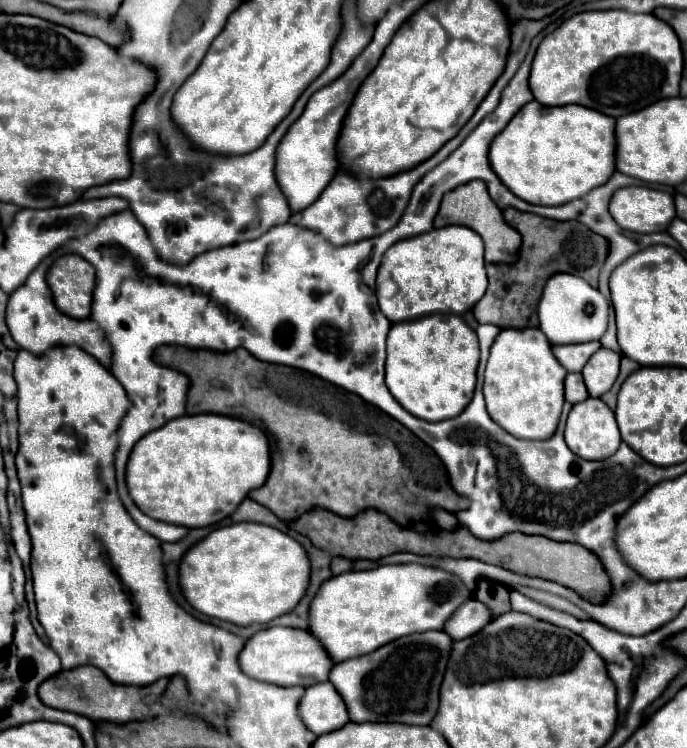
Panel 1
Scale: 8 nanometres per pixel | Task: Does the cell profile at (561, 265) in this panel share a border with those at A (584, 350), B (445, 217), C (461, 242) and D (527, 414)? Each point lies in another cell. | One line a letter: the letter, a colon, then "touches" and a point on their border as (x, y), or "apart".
A: apart
B: touches (519, 246)
C: touches (487, 286)
D: touches (519, 328)

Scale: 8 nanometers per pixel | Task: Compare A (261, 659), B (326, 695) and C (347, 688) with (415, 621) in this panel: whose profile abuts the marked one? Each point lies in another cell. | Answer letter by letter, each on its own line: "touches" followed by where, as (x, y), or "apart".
A: touches (321, 645)
B: apart
C: touches (388, 643)

